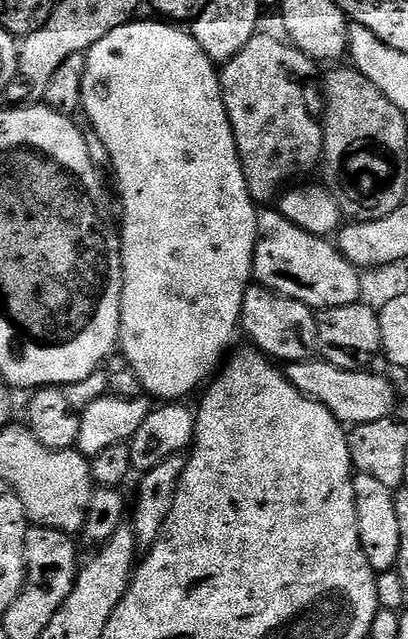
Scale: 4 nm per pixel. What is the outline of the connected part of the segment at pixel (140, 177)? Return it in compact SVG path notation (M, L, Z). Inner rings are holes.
M133 20L122 28L114 28L110 36L102 36L98 44L86 51L88 59L86 76L82 80L82 114L88 117L87 125L91 130L98 132L98 140L106 144L106 152L110 152L110 160L116 169L115 185L120 186L120 202L124 205L124 227L121 225L118 230L120 255L124 261L119 349L132 365L145 395L153 399L160 398L156 400L184 400L187 394L194 393L196 389L199 391L217 373L222 359L229 353L228 345L236 330L238 334L242 300L254 278L252 265L258 236L258 206L246 188L246 176L242 172L234 132L226 112L217 63L212 62L206 52L202 52L198 40L194 40L187 29L164 20L140 21Z

